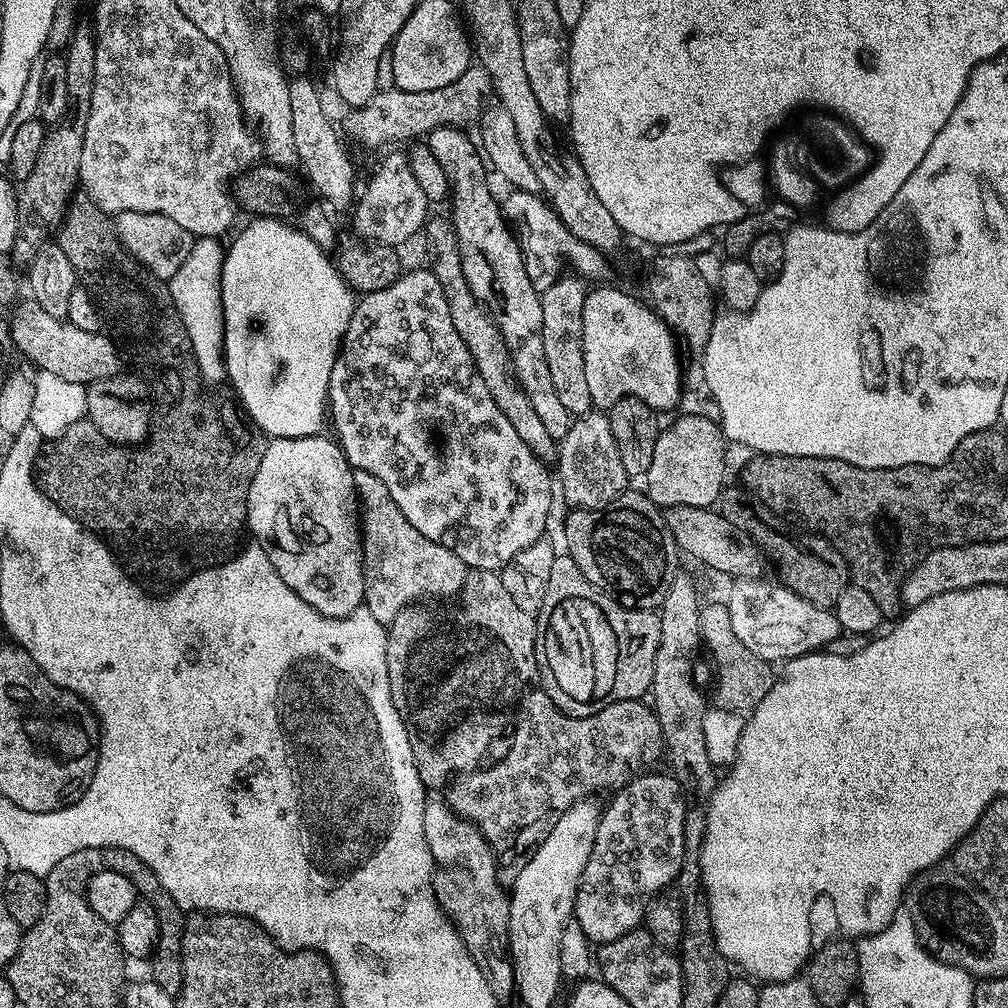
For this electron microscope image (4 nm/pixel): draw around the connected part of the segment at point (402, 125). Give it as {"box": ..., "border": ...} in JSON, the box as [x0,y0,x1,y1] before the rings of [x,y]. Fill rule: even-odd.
{"box":[343,66,492,148],"border":[[[471,66],[456,82],[451,82],[442,89],[407,93],[406,90],[392,86],[388,90],[389,92],[377,91],[365,105],[348,112],[348,121],[345,122],[343,131],[348,131],[358,143],[365,144],[368,148],[380,148],[383,144],[396,146],[399,145],[396,144],[399,140],[412,142],[427,137],[435,128],[475,125],[486,107],[484,99],[492,92],[492,80],[484,68]]]}

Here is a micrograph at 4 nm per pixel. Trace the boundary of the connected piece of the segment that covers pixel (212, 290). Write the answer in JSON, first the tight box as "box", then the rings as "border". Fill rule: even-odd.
{"box":[168,237,225,382],"border":[[[199,237],[193,241],[191,252],[174,278],[168,281],[173,300],[181,304],[183,324],[187,328],[193,356],[197,360],[200,377],[205,382],[225,379],[224,315],[221,310],[221,270],[225,249],[217,237]]]}

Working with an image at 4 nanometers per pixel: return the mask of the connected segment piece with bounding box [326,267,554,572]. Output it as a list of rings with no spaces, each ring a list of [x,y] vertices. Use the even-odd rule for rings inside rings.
[[[427,267],[416,268],[413,272],[405,271],[394,282],[390,282],[390,286],[386,286],[382,290],[374,290],[373,292],[363,293],[357,299],[356,309],[350,318],[350,326],[344,335],[344,343],[337,356],[332,373],[330,374],[330,386],[328,387],[327,407],[330,409],[330,424],[336,427],[334,433],[335,439],[340,445],[340,449],[344,451],[344,457],[348,459],[353,469],[361,472],[369,472],[374,474],[374,478],[378,478],[382,482],[382,486],[386,486],[386,490],[390,494],[390,498],[394,502],[394,506],[398,506],[398,510],[402,510],[402,514],[406,518],[406,522],[410,522],[410,526],[414,526],[414,530],[418,530],[418,534],[426,534],[426,538],[430,538],[434,542],[438,542],[442,546],[446,546],[454,554],[458,554],[458,558],[462,558],[462,562],[468,565],[469,569],[479,570],[482,572],[499,572],[509,564],[518,554],[522,554],[522,550],[526,550],[526,546],[530,546],[534,542],[538,542],[545,535],[544,527],[548,524],[548,515],[552,512],[552,484],[554,488],[554,480],[548,477],[545,461],[538,459],[530,450],[530,446],[526,446],[526,442],[522,442],[522,437],[518,435],[518,430],[514,430],[514,426],[510,426],[506,414],[502,414],[502,410],[498,410],[498,405],[494,403],[494,398],[490,398],[490,390],[486,390],[486,382],[482,382],[482,374],[478,374],[478,370],[474,366],[474,358],[470,358],[470,350],[466,350],[466,342],[462,342],[462,338],[458,338],[458,330],[454,330],[454,322],[450,319],[450,309],[446,306],[446,298],[442,294],[442,286],[438,286],[438,278],[434,278],[434,274]]]

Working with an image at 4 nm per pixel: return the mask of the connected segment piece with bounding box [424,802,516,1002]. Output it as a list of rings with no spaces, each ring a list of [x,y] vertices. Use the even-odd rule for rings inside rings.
[[[443,802],[425,803],[424,833],[438,874],[433,875],[432,885],[440,909],[451,920],[462,938],[466,950],[474,958],[486,986],[492,988],[497,1000],[513,999],[516,984],[512,980],[512,961],[508,954],[508,923],[510,922],[510,896],[496,877],[497,857],[488,839],[474,824],[456,815]]]

